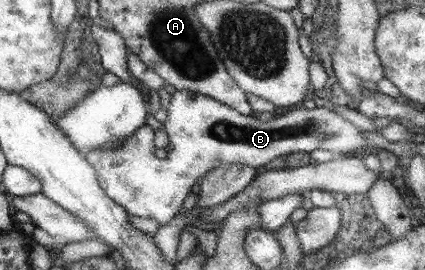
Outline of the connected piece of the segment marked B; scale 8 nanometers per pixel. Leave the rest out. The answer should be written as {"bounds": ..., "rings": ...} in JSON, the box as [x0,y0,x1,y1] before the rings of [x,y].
{"bounds":[84,89,366,226],"rings":[[[175,89],[172,95],[165,99],[165,109],[166,133],[170,147],[166,158],[159,159],[154,155],[153,131],[146,124],[138,127],[116,150],[92,150],[84,153],[86,161],[94,167],[98,185],[108,198],[116,202],[129,216],[152,219],[160,226],[166,225],[168,220],[178,213],[184,197],[191,192],[192,185],[195,185],[202,175],[206,175],[208,169],[220,167],[224,163],[238,163],[256,168],[279,155],[288,155],[296,151],[310,153],[314,149],[326,149],[335,156],[345,156],[350,155],[358,147],[366,147],[366,140],[360,136],[358,127],[333,109],[328,109],[328,106],[306,109],[300,104],[291,107],[277,118],[247,116],[204,94]]]}

